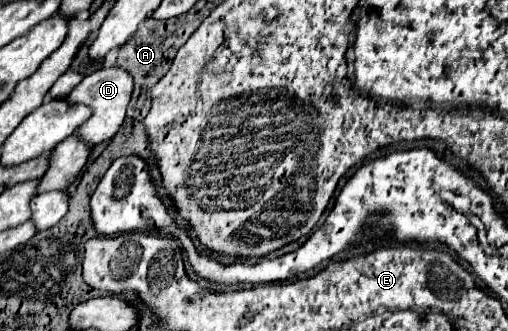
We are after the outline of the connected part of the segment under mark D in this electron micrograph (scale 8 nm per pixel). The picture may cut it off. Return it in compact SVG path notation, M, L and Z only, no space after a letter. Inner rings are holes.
M114 66L114 68L100 68L100 70L96 70L96 72L92 72L90 76L86 76L86 78L68 94L68 102L70 102L70 104L78 104L78 102L84 104L84 102L86 102L86 106L94 108L94 114L78 128L76 134L78 134L84 142L88 142L88 144L92 144L92 146L110 140L110 138L118 132L118 128L122 126L122 122L124 122L130 96L132 96L132 76L130 76L126 70L122 70L122 68L116 68L116 66Z

